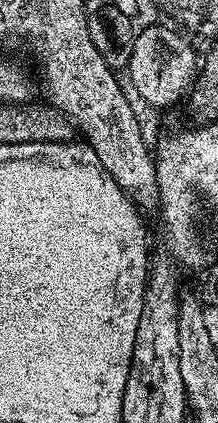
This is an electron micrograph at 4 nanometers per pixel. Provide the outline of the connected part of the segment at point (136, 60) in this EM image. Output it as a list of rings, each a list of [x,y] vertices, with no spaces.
[[[163,25],[144,29],[132,45],[128,72],[130,83],[134,86],[133,94],[143,99],[150,107],[170,107],[182,94],[191,90],[196,78],[196,55],[194,51],[177,35],[177,30],[169,31]]]

